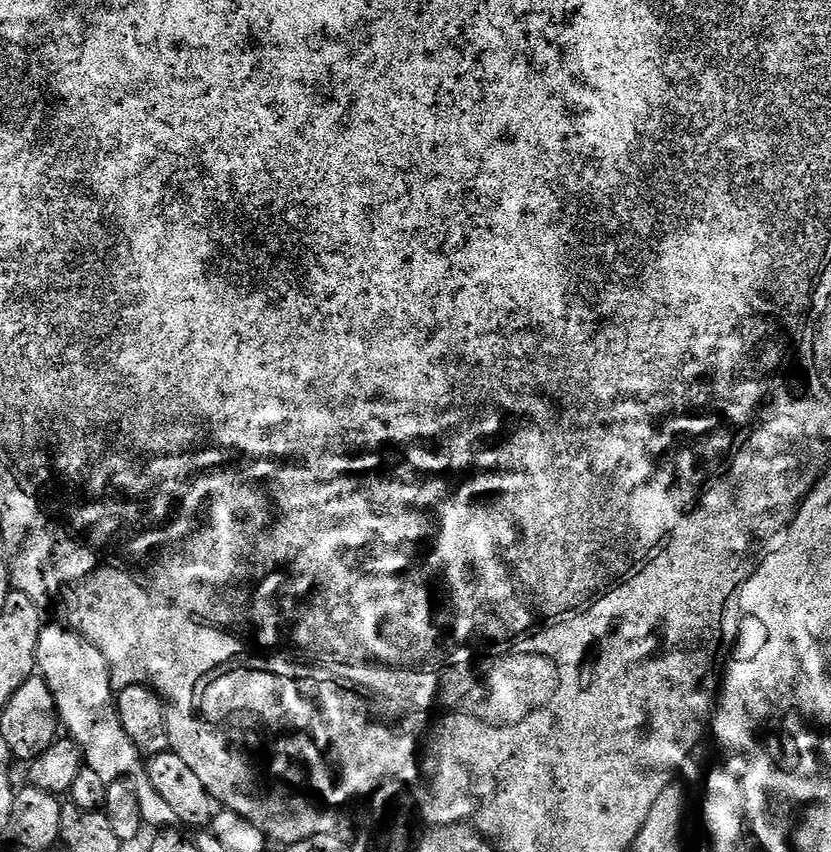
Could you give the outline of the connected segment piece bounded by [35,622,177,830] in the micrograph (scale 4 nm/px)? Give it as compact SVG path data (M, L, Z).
M52 622L52 625L46 624L40 629L35 658L37 673L44 677L54 694L61 725L82 750L85 767L95 770L102 782L107 784L128 777L134 778L138 806L145 825L152 830L171 829L177 823L174 809L160 797L158 790L154 790L154 782L150 782L147 771L144 771L140 752L130 742L126 730L122 729L112 677L102 652L81 634Z

